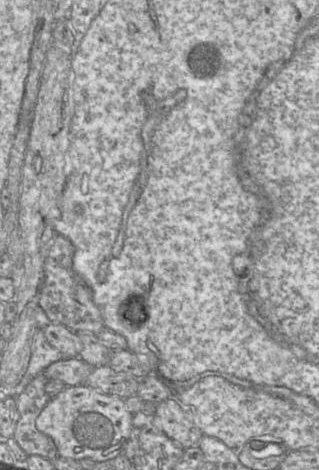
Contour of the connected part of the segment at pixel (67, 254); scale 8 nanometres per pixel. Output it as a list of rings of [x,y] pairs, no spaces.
[[[55,235],[48,247],[45,260],[45,282],[39,301],[51,323],[62,324],[73,332],[90,332],[97,335],[104,327],[102,314],[93,300],[86,282],[73,270],[74,247],[62,235]]]

